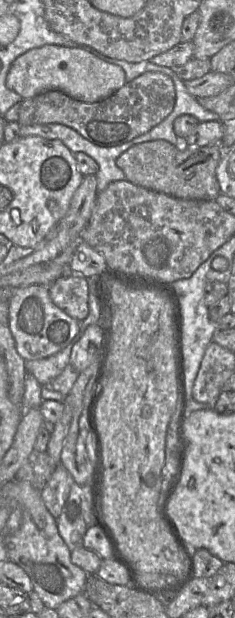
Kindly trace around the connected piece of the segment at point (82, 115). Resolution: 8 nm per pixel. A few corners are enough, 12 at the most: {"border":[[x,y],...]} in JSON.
{"border":[[145,72],[106,99],[23,99],[19,125],[56,123],[100,147],[149,132],[175,86]]}

